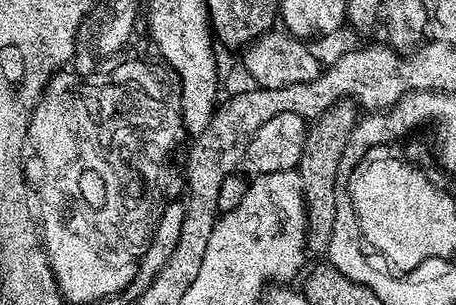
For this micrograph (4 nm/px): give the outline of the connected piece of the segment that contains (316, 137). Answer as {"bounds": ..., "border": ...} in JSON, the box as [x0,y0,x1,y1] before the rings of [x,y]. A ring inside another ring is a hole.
{"bounds":[298,100,358,255],"border":[[[351,100],[335,102],[326,112],[319,114],[311,123],[306,144],[302,148],[302,160],[298,171],[304,189],[304,214],[306,222],[306,246],[309,251],[323,255],[330,244],[330,236],[334,228],[335,216],[335,181],[339,174],[339,162],[346,151],[351,133],[358,121],[357,103]]]}

